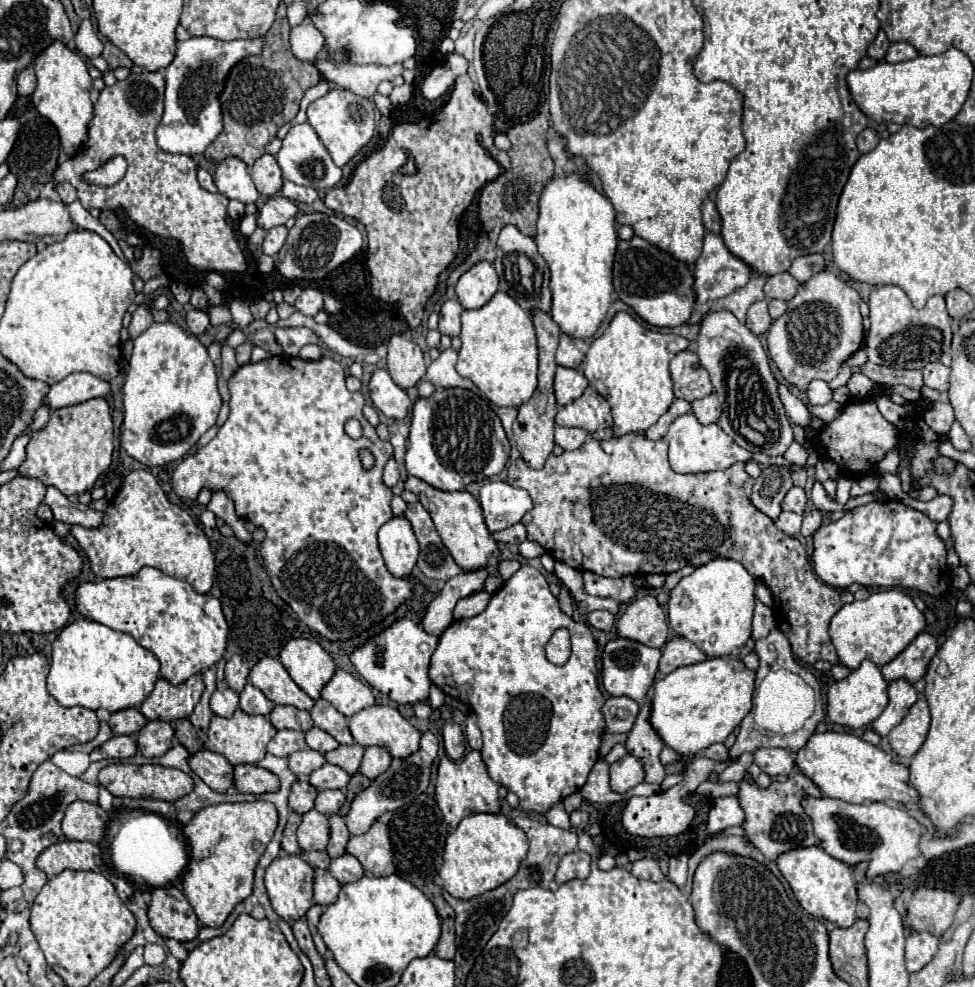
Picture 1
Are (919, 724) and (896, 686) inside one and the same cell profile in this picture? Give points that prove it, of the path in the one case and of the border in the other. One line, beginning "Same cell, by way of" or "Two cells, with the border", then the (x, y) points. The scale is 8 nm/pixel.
Two cells, with the border (888, 737), (889, 732), (903, 721), (903, 718), (913, 707), (913, 704), (921, 697)

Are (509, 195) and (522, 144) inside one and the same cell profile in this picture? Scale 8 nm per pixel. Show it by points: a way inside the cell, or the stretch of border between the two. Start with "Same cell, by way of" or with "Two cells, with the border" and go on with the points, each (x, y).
Same cell, by way of (517, 170)

